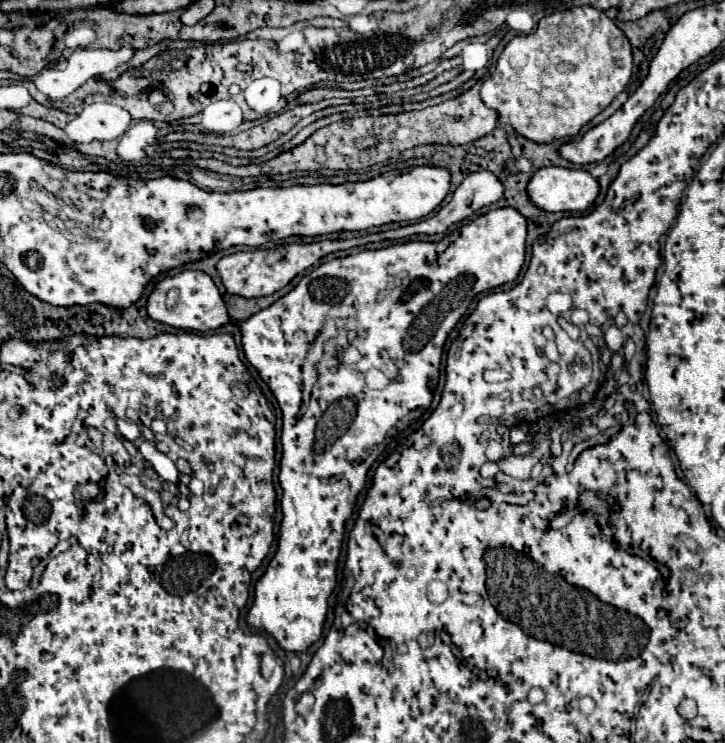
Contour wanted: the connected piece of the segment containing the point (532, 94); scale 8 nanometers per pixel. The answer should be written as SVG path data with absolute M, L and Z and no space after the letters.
M583 5L567 11L557 11L543 17L537 29L529 35L517 35L503 49L495 71L481 83L481 99L495 109L501 123L511 125L523 137L549 143L553 139L567 139L579 133L597 113L601 113L619 95L631 79L633 51L625 33L603 11Z

